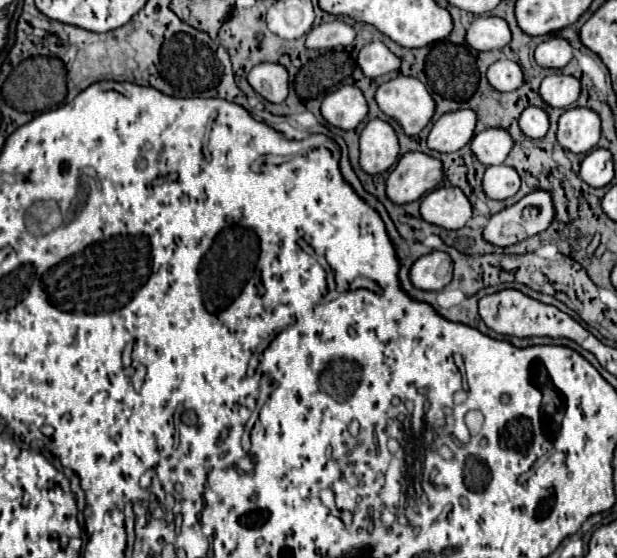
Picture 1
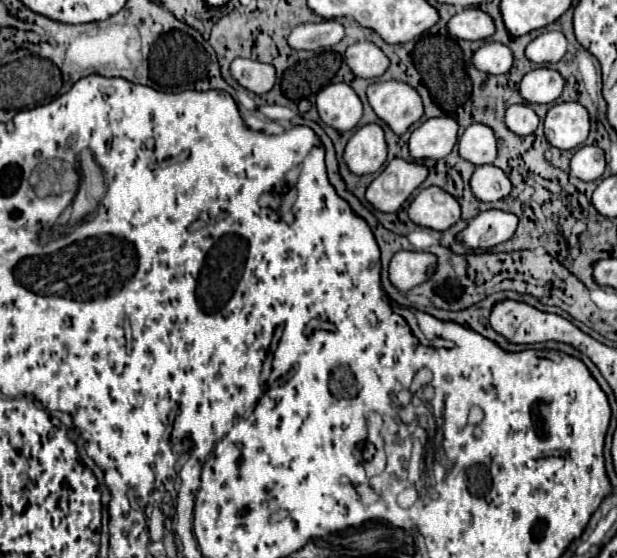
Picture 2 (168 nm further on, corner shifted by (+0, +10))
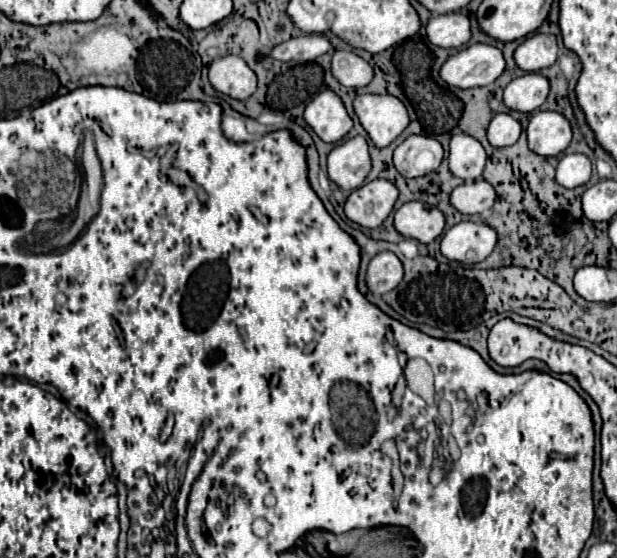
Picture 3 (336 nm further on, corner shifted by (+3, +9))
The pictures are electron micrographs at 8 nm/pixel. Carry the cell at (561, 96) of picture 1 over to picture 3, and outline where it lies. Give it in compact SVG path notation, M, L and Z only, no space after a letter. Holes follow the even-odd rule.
M524 74L514 78L504 90L504 104L512 110L534 112L550 94L550 80L542 74Z

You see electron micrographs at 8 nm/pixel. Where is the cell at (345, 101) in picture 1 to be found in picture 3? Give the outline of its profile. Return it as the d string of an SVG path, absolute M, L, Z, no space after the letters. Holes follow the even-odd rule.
M332 90L320 92L306 106L304 118L324 142L336 142L344 138L354 126L354 120L346 112L342 98Z

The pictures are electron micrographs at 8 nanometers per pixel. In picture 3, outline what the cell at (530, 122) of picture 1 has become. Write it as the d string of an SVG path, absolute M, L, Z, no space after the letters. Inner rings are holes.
M496 114L488 126L488 142L496 148L514 144L522 134L522 124L510 114Z

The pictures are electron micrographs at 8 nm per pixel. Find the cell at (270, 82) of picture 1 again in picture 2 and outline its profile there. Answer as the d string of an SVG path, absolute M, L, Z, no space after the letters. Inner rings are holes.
M237 57L233 59L231 67L231 77L245 87L247 91L255 93L255 95L263 95L267 91L271 91L271 87L275 85L275 69L271 65L253 61L253 59L243 59Z

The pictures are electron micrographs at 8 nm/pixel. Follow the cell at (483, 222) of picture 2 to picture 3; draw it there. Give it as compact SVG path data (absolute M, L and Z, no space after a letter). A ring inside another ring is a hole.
M460 222L446 230L440 250L446 258L464 264L476 264L490 256L498 240L498 232L484 222Z

